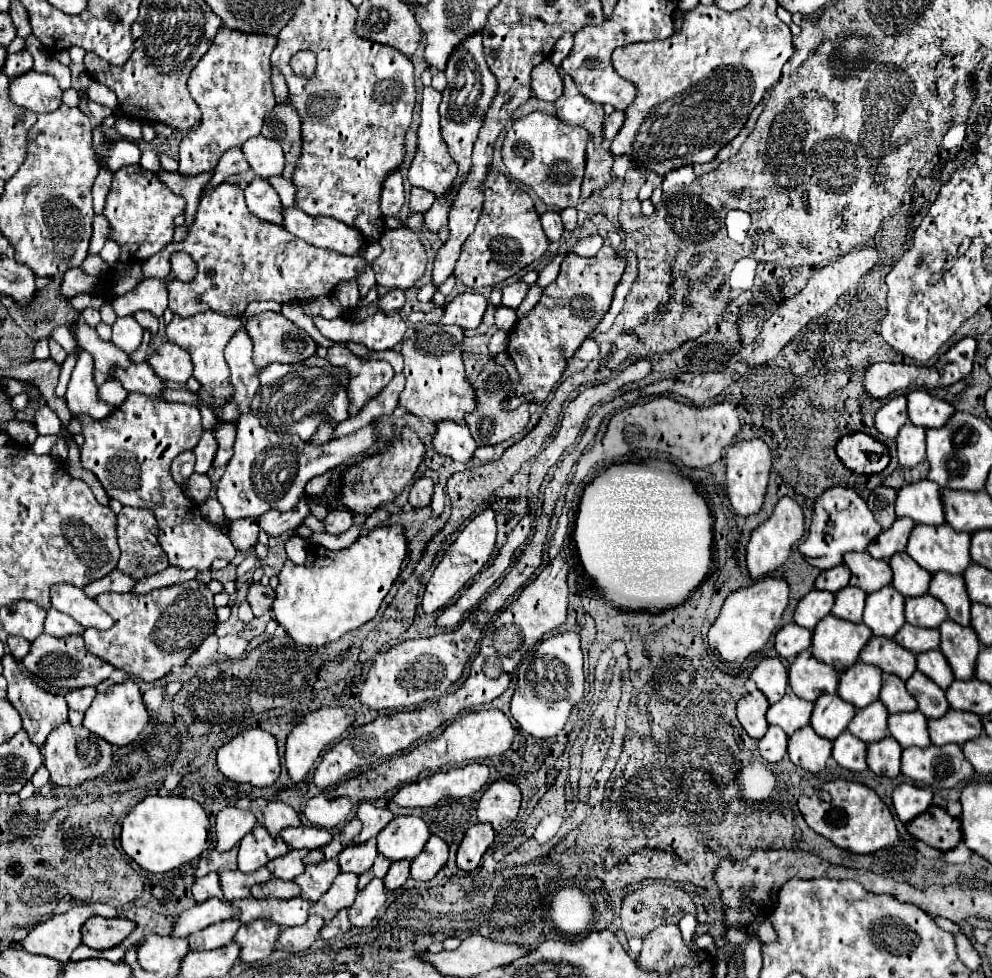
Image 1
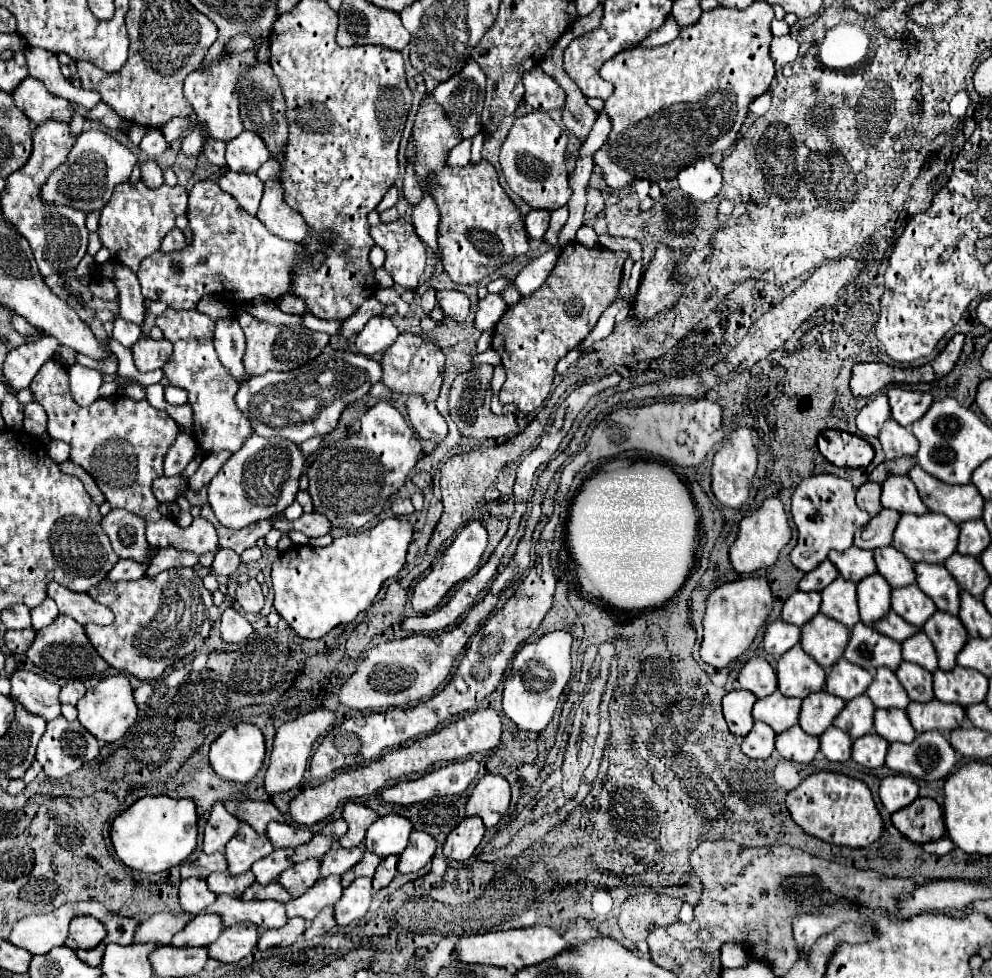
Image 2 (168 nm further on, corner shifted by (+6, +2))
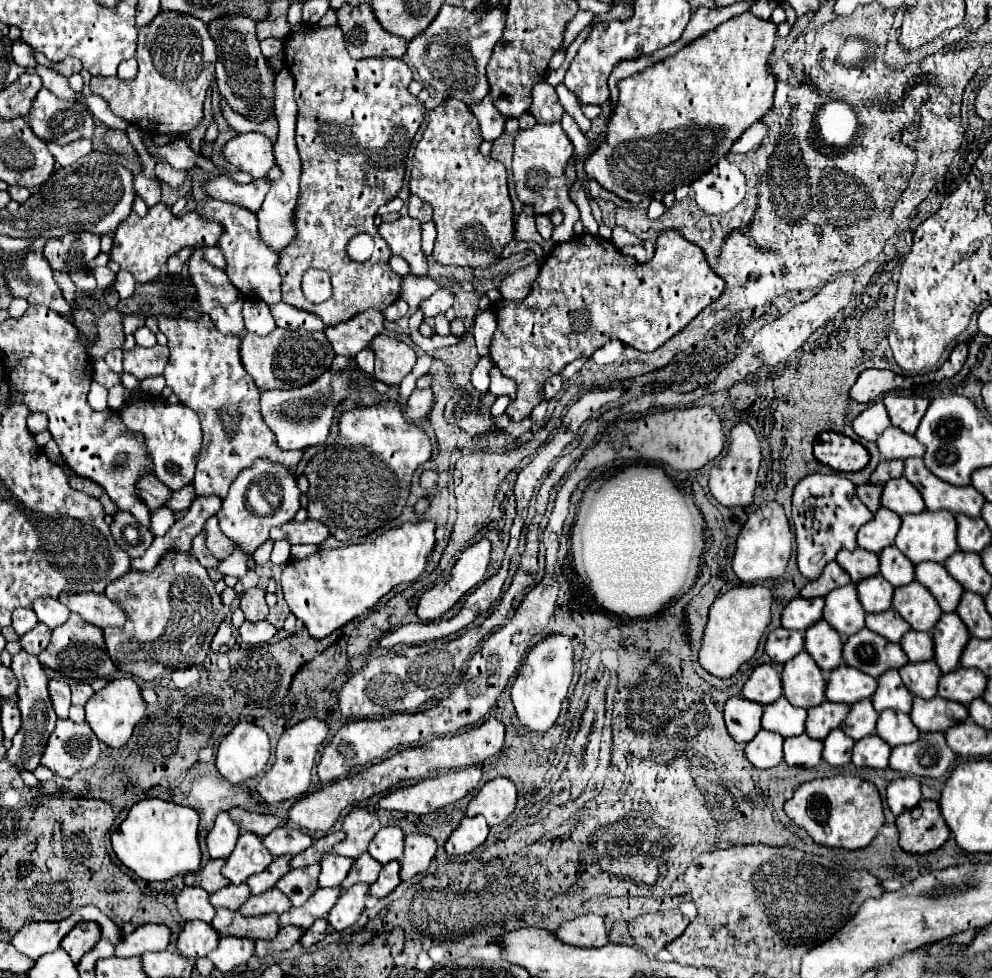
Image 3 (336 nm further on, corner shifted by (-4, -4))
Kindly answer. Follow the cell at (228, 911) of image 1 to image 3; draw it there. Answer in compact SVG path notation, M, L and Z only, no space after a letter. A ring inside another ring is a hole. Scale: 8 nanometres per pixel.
M141 925L135 929L135 933L125 935L115 955L133 957L149 951L165 951L171 945L171 939L173 931L167 925Z

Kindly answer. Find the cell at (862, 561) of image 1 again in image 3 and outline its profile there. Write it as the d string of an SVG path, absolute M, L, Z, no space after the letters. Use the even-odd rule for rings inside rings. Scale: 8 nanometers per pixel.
M855 549L855 551L839 551L835 559L851 577L853 583L859 583L861 579L875 577L879 573L879 555L865 551L865 549Z

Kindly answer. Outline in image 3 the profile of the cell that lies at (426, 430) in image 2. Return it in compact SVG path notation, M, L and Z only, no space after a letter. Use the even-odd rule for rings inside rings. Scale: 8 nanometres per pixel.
M415 389L407 401L405 413L413 423L419 423L429 417L431 405L433 405L433 389L423 389L423 391Z

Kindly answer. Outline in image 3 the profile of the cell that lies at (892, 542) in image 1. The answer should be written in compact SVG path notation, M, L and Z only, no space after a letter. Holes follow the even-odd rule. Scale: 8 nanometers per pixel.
M881 507L875 513L873 521L865 523L859 529L857 543L859 543L861 549L881 553L885 547L895 543L895 537L897 537L899 529L901 529L901 517L897 513L885 509L885 507Z

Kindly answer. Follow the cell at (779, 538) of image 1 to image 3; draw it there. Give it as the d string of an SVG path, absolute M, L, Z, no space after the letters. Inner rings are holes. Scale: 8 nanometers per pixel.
M771 501L763 503L757 511L749 513L747 523L743 525L737 537L737 549L733 555L733 571L743 583L757 583L765 579L777 579L785 573L793 549L793 531L789 527L783 505Z

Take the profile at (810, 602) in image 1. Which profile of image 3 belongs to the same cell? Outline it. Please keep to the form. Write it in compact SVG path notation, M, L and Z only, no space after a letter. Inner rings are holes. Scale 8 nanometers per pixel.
M797 597L783 609L781 623L785 629L805 631L813 623L817 623L821 617L823 617L823 599L821 597L813 597L813 599Z

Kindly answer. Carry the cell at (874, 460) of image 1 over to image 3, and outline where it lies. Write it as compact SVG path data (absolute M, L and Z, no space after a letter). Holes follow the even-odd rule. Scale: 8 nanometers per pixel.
M821 433L813 449L815 457L835 471L861 471L869 463L869 451L841 433Z

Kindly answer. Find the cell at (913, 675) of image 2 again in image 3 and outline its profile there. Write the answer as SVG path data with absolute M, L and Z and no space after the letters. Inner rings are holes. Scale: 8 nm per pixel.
M923 661L923 663L907 663L899 669L901 679L905 687L921 697L921 699L933 699L937 695L937 683L941 677L941 669L935 661Z

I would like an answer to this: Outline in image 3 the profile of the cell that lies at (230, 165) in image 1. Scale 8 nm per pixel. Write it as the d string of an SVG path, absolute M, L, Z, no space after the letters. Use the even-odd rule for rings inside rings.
M41 87L29 109L29 125L43 141L67 145L81 137L91 137L95 119L79 101L57 99L51 91Z

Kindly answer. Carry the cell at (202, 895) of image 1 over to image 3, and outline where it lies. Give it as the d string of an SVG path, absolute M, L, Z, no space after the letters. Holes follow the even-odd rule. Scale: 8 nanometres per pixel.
M185 887L177 897L177 909L185 921L201 919L205 923L211 923L215 909L209 903L209 893L201 887Z

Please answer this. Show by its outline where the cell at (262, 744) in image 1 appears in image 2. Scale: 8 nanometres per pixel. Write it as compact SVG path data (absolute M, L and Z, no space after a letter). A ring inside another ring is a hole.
M239 723L225 729L209 749L211 767L227 781L251 781L261 769L265 757L265 739L259 727Z

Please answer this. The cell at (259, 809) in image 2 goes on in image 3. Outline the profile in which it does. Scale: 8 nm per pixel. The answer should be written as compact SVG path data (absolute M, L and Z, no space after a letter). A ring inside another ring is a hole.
M237 807L231 809L229 813L231 813L233 821L237 821L243 831L251 831L251 833L255 833L255 835L259 835L259 837L265 837L265 835L269 835L275 827L285 825L285 821L283 821L281 817L269 815L269 813L267 813L267 815L261 815L261 813L243 811L241 817L237 817Z

